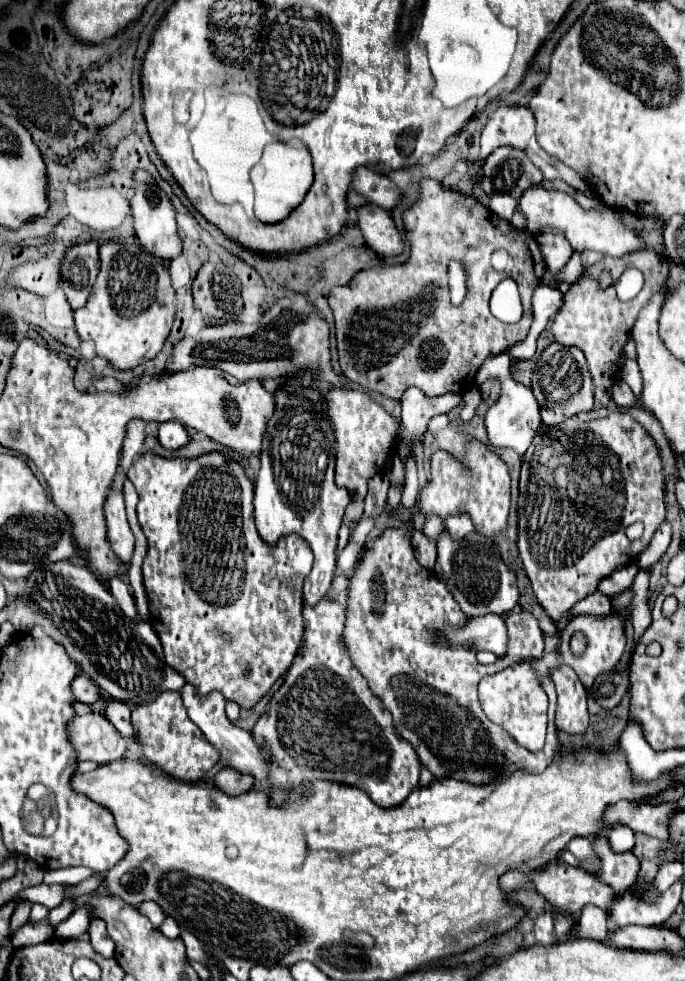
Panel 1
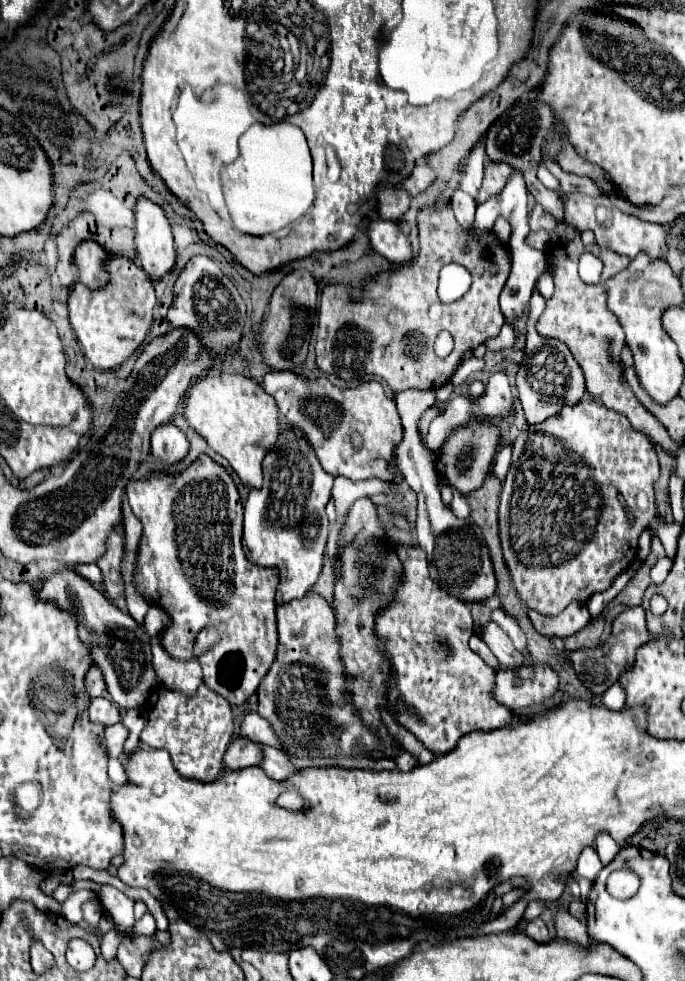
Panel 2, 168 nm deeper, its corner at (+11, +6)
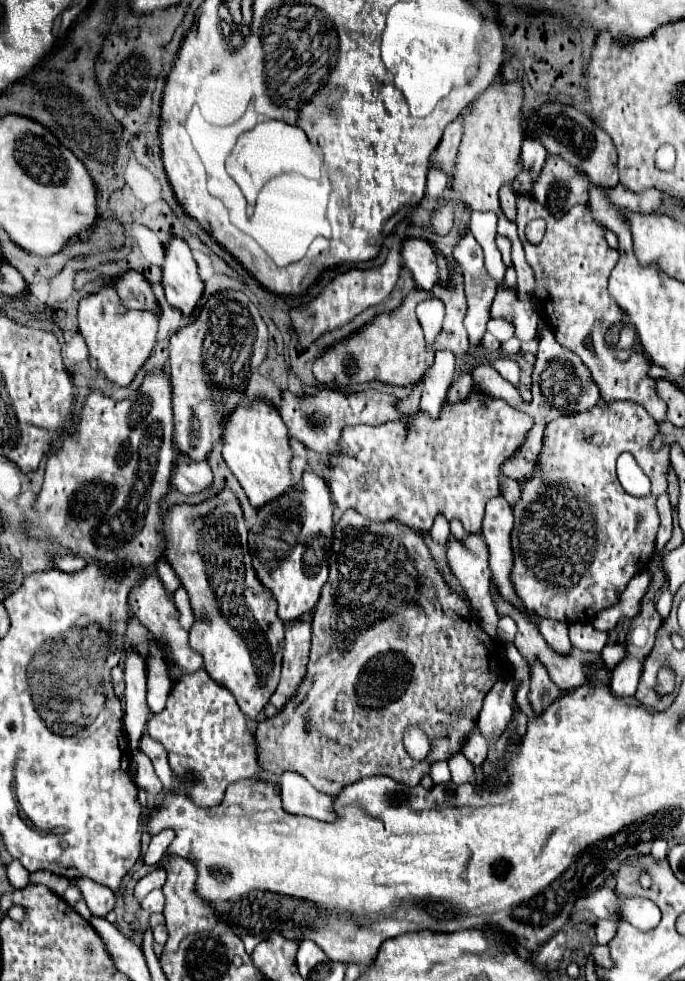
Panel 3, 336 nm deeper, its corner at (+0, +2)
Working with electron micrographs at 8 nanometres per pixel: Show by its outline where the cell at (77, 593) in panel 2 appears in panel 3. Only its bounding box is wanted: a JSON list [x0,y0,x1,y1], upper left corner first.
[123,649,151,749]

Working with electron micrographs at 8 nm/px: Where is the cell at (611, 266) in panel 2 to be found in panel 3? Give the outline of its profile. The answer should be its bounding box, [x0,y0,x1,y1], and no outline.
[517,195,667,423]

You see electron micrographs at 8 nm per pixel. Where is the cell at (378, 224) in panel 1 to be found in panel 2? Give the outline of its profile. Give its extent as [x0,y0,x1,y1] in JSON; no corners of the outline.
[370,219,412,265]

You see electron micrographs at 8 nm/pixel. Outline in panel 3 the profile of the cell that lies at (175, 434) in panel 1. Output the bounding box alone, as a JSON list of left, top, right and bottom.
[171,453,213,495]

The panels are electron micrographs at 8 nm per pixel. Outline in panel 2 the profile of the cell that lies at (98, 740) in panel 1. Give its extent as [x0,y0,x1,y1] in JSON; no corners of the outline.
[104,723,128,757]

